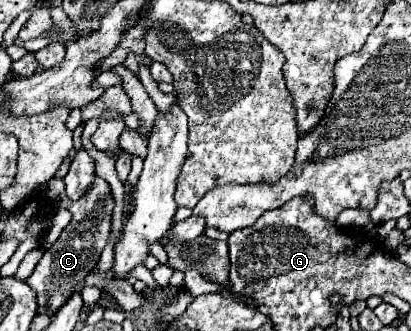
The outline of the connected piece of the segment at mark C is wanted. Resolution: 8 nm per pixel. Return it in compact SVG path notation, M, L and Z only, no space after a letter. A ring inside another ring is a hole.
M96 178L92 182L92 186L88 188L86 196L82 196L78 202L70 204L72 222L62 232L58 242L48 252L44 252L36 270L26 280L26 284L30 288L34 288L38 296L48 296L48 302L40 304L40 308L38 308L40 314L48 312L48 310L56 312L68 300L68 296L72 294L72 288L76 288L90 270L94 270L94 266L100 260L100 252L106 246L106 240L110 236L112 208L114 208L114 198L112 198L110 186L104 178ZM40 278L42 278L42 284L40 284Z

